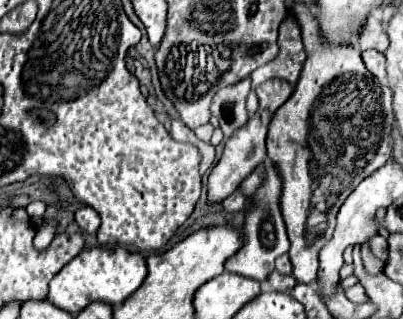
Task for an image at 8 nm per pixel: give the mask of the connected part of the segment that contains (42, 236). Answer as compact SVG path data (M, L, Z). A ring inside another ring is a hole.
M45 220L43 224L41 224L41 228L39 228L39 232L37 232L37 236L35 236L35 248L37 250L43 250L43 248L47 248L49 244L51 244L51 240L57 234L57 222L55 220Z

